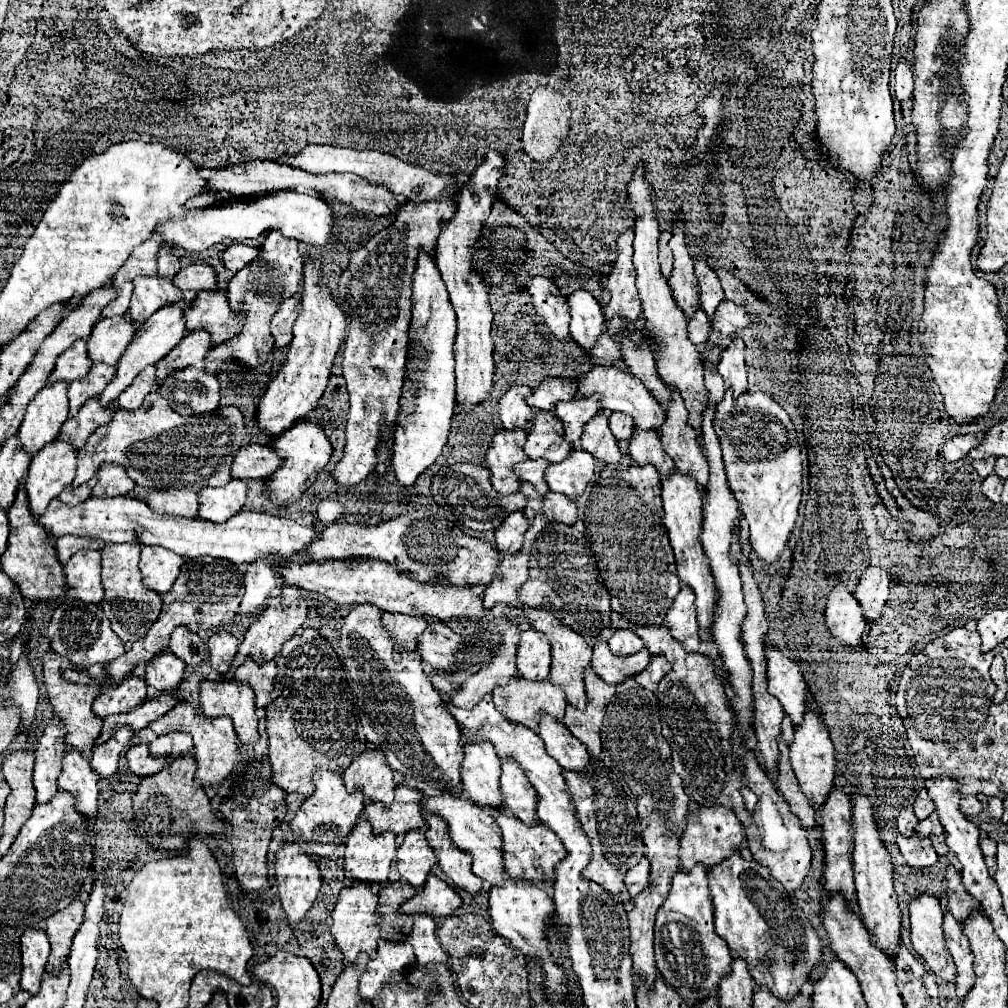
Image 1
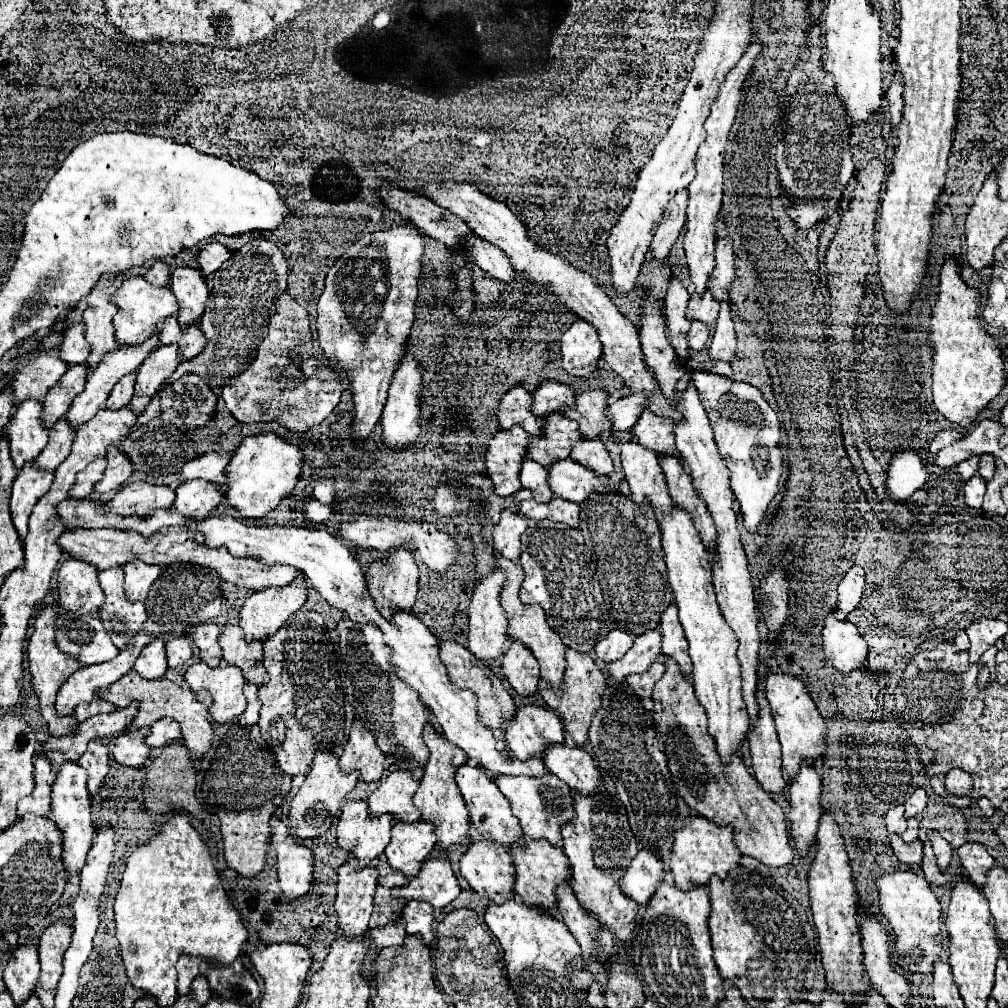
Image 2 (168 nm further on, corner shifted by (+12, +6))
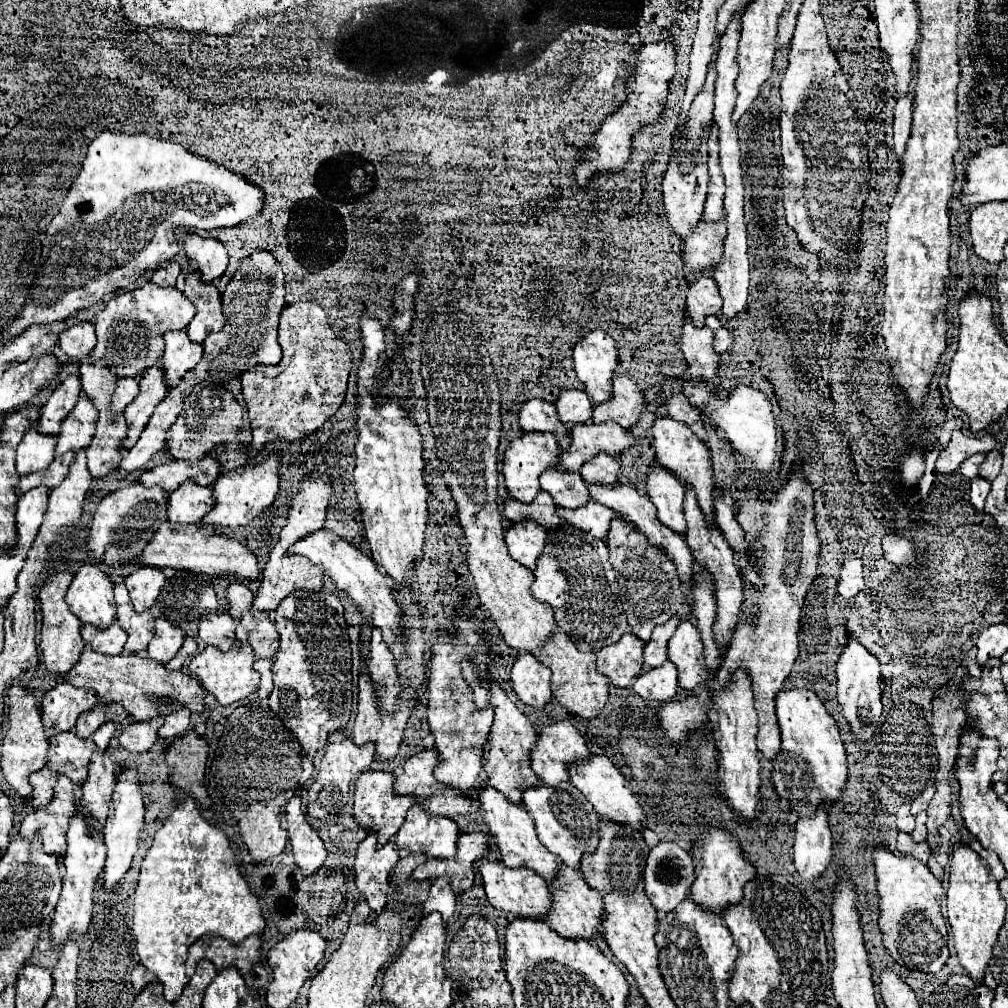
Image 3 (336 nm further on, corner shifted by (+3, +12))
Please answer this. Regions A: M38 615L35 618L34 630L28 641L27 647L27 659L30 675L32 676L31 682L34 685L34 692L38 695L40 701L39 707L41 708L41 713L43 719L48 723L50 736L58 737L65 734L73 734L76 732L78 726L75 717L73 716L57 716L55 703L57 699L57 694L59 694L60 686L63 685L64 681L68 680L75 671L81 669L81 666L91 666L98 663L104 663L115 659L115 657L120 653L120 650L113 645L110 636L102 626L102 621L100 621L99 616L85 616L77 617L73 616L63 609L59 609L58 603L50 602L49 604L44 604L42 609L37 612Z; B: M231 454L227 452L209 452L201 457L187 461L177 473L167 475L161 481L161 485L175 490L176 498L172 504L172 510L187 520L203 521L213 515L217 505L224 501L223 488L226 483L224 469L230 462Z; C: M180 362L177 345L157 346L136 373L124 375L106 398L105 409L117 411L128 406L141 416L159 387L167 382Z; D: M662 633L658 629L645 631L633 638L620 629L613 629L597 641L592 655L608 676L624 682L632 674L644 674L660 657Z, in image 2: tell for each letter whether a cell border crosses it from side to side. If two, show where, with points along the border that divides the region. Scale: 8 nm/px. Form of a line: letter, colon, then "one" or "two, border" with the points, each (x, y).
A: two, border (58, 608), (55, 643), (64, 653), (73, 656), (81, 665)
B: two, border (222, 488), (204, 478), (194, 478), (184, 480), (174, 489)
C: two, border (136, 373), (133, 395), (127, 405)
D: two, border (634, 638), (627, 651), (619, 659), (606, 663), (603, 666)

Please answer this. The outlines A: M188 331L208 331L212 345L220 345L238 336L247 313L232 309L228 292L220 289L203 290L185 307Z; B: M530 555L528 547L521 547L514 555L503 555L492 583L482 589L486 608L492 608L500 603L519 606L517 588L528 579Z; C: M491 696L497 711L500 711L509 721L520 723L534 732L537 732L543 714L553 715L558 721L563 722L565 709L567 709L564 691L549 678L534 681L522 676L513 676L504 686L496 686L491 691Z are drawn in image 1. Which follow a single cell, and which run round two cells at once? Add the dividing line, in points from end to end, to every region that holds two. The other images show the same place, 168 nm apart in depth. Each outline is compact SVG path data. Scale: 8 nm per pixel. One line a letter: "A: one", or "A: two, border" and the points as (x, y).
A: one
B: one
C: one

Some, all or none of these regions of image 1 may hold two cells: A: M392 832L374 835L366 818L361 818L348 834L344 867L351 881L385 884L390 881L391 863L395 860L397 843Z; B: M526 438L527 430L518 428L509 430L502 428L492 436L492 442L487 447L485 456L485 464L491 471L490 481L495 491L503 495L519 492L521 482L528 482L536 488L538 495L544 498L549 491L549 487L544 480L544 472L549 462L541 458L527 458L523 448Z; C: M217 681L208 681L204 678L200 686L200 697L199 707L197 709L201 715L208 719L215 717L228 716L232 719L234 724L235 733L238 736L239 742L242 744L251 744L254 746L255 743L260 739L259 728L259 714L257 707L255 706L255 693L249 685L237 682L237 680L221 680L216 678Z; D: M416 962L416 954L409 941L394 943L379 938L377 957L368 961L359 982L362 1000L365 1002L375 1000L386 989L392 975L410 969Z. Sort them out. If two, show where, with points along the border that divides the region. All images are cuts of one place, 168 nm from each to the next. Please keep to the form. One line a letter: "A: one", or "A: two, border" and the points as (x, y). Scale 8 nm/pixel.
A: one
B: two, border (526, 458), (522, 459), (512, 469), (521, 481)
C: one
D: one

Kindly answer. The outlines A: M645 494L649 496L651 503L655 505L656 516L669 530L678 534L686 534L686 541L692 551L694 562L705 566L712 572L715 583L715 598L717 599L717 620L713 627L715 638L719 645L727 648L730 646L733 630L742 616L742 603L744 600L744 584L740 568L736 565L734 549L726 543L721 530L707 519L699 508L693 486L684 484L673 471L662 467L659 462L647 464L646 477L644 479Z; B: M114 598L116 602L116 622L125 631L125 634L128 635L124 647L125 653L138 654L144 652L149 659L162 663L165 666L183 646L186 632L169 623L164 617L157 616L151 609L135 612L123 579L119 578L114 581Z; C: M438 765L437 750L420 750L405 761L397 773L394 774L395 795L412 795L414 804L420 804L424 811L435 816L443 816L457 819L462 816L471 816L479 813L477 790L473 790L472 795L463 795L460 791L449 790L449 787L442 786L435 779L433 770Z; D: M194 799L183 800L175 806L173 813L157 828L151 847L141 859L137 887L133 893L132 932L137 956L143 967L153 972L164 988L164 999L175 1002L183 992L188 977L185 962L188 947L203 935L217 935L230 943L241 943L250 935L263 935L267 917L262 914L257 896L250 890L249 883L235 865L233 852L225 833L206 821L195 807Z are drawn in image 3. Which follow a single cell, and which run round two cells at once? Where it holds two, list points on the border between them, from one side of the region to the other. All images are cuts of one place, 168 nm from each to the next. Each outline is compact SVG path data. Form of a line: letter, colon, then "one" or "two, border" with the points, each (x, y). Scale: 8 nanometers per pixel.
A: two, border (684, 484), (682, 512), (686, 533)
B: two, border (157, 616), (153, 624), (153, 634), (144, 652)
C: one
D: one

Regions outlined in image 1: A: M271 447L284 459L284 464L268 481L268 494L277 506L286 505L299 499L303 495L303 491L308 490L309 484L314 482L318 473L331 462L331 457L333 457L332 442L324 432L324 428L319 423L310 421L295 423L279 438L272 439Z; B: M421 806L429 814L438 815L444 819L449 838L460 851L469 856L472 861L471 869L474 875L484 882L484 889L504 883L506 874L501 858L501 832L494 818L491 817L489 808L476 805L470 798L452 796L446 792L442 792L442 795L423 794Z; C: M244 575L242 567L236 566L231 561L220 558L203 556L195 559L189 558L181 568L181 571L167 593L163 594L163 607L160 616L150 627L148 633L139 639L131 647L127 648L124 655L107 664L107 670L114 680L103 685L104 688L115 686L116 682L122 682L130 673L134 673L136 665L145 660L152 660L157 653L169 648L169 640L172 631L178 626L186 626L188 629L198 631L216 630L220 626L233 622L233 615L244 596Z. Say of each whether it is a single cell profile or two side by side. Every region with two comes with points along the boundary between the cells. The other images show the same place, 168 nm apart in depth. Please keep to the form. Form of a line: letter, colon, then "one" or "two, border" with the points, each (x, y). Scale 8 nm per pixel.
A: one
B: one
C: one

